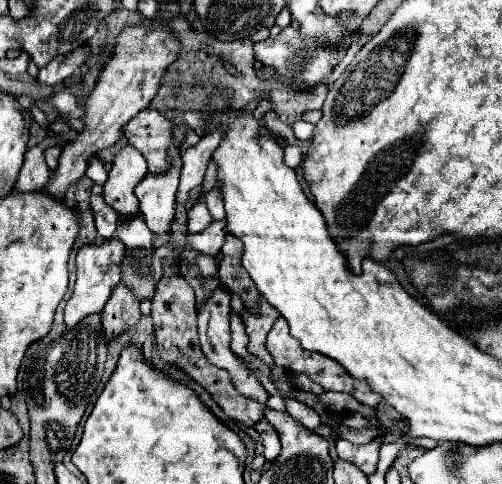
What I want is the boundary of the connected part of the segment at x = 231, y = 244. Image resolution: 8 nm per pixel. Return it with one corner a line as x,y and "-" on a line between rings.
228,235
224,247
218,255
218,279
224,289
240,295
240,299
248,311
258,313
260,293
240,263
242,253
244,253
242,243
236,237

